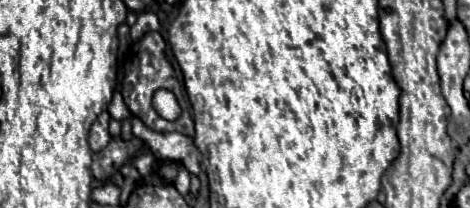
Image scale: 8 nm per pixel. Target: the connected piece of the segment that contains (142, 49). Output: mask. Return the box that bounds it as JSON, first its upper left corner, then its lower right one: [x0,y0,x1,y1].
[121,32,193,136]

